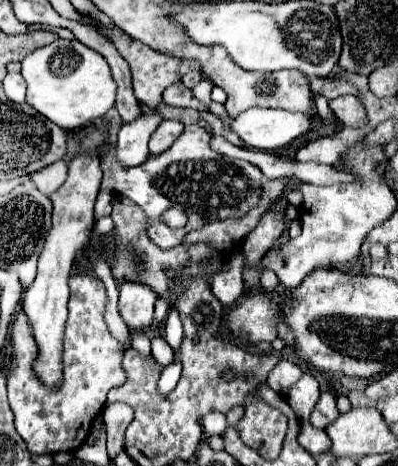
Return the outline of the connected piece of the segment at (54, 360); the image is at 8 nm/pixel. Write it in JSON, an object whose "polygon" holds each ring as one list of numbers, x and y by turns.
{"polygon":[[95,129,83,141,83,151,69,161,69,175,67,181,51,195,53,201,53,227,45,237,45,247,39,257,37,277,29,291,23,295,23,313,27,315,33,337,37,343,37,357,33,363,33,371,37,379,45,387,59,389,63,383,63,367,61,367,61,349,63,349,63,331,67,321,67,299,69,299,69,273,75,255,85,247,89,241,89,233,93,227,93,205,101,185,101,165,97,149,105,145,105,131]]}

